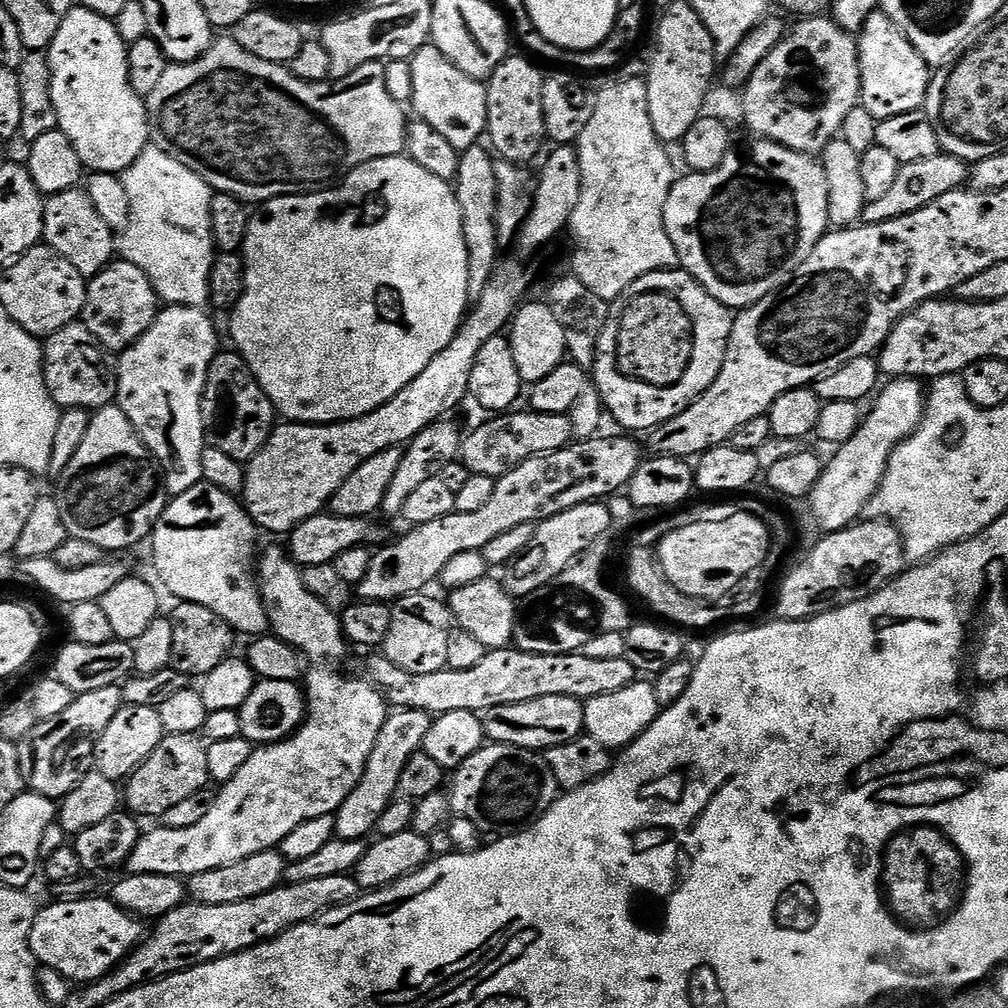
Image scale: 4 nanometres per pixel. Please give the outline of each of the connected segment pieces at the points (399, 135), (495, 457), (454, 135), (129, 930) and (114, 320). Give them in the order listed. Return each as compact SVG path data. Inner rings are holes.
M231 38L213 39L211 46L194 62L189 64L169 63L166 74L162 74L162 79L158 81L156 88L150 90L146 103L148 105L148 130L151 143L155 148L170 154L170 158L178 158L182 166L190 166L190 170L194 170L194 174L198 174L198 178L205 180L216 192L225 192L245 202L253 202L252 200L263 202L279 196L298 196L305 192L319 192L325 186L339 181L366 162L401 155L408 142L410 125L409 118L404 117L405 105L394 102L394 98L390 98L390 90L386 90L386 70L381 61L375 60L358 66L358 70L346 74L341 80L311 84L300 80L283 64L262 62L262 58L254 58L254 54L246 54L246 50L242 50L242 46L238 46L238 42Z
M509 410L493 415L460 441L459 459L473 476L505 476L514 466L526 462L526 458L541 456L554 450L562 450L573 443L572 418L568 414L542 414L531 410Z
M431 42L425 44L423 48L419 48L412 55L411 62L410 70L414 77L411 111L416 111L416 116L421 121L442 134L442 137L446 138L459 153L479 145L488 130L488 123L486 122L487 87L481 81L470 78L470 74L462 74L462 70L458 70L458 66L454 66L454 62L450 62L450 58L446 58L446 54L442 54L442 50L438 50L435 44Z
M85 895L83 898L60 898L57 904L41 907L36 913L32 929L28 935L28 948L32 952L32 959L37 965L45 964L52 972L65 976L68 980L76 980L77 985L88 984L91 980L99 980L107 975L144 939L146 928L137 917L122 910L110 898L104 900L100 896Z
M123 258L106 265L98 275L87 281L87 286L82 322L86 330L94 334L100 347L112 354L122 353L138 342L138 338L150 330L156 313L162 307L150 278L146 278L138 266Z

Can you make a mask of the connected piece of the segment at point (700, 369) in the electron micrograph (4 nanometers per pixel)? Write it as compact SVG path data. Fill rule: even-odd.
M665 270L646 274L628 287L627 295L633 298L646 295L648 292L663 292L681 304L682 310L686 312L692 323L693 352L689 365L686 366L685 373L678 382L674 382L668 388L656 388L654 385L632 380L620 372L614 355L617 329L609 326L602 330L596 347L594 383L596 389L600 391L600 398L607 415L613 416L624 427L621 429L632 434L647 433L660 424L665 424L670 418L682 414L682 410L686 410L696 397L701 396L711 386L714 378L718 378L718 370L722 370L734 319L733 313L725 304L715 300L691 274L683 270Z

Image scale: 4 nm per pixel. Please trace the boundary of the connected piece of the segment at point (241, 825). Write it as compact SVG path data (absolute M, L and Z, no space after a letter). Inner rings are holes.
M283 547L268 548L259 553L258 567L255 569L254 575L260 586L260 597L264 603L264 613L268 619L269 629L280 640L285 640L291 648L295 648L301 657L312 659L312 669L305 671L302 676L302 691L306 701L306 715L303 724L288 737L287 740L279 740L276 744L265 744L257 747L250 754L246 764L242 766L234 778L230 778L230 782L226 782L219 789L220 792L213 800L210 800L206 814L202 814L200 822L194 822L194 826L186 826L186 830L174 830L173 828L165 828L157 826L153 832L145 831L141 835L139 842L132 847L132 852L126 861L127 871L131 874L170 874L171 876L179 876L187 878L194 874L202 874L202 870L214 870L218 866L226 866L230 862L238 862L238 858L246 858L250 854L258 854L267 848L276 848L282 842L282 838L286 838L286 834L290 834L290 830L294 830L294 826L302 826L302 822L310 822L310 818L322 818L323 816L332 816L342 806L342 802L350 794L350 790L354 790L354 786L362 778L366 762L370 758L370 750L374 750L374 742L378 742L378 730L382 730L382 726L386 722L390 708L383 696L377 689L373 688L367 680L357 678L355 675L343 676L342 673L336 672L336 664L340 664L344 660L344 655L350 651L350 645L344 639L344 631L340 628L340 617L335 611L331 612L325 601L319 600L314 594L310 594L310 590L306 590L306 586L300 577L301 569L294 563L292 557L288 555Z

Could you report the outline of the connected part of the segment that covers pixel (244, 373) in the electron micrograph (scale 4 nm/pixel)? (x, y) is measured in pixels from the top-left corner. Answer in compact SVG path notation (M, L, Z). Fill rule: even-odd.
M229 350L229 352L217 351L214 362L208 371L206 386L202 394L202 426L204 427L205 445L214 450L222 450L226 454L230 454L230 458L247 462L251 460L254 454L258 454L258 450L262 450L262 446L266 446L266 442L277 424L278 413L272 407L270 398L262 390L262 386L254 378L252 371L249 370L244 357L235 350Z

